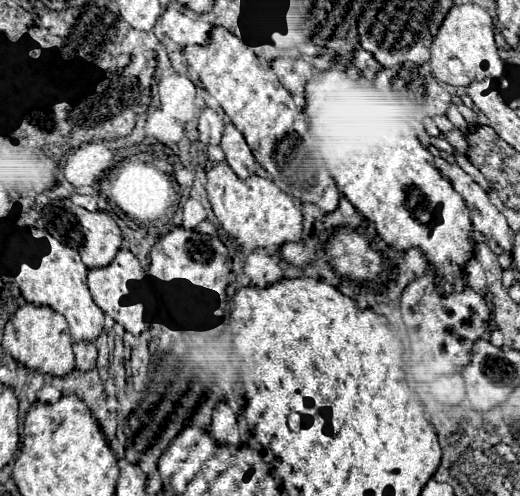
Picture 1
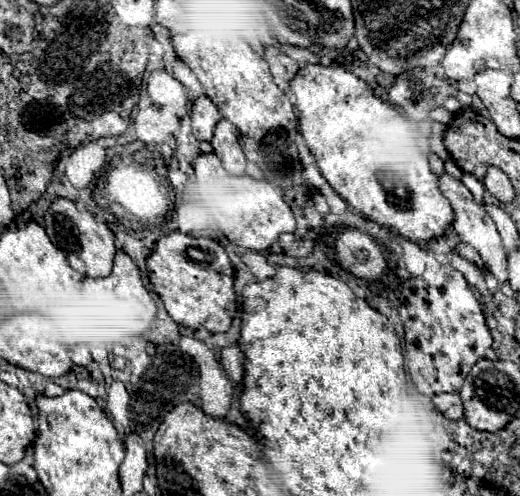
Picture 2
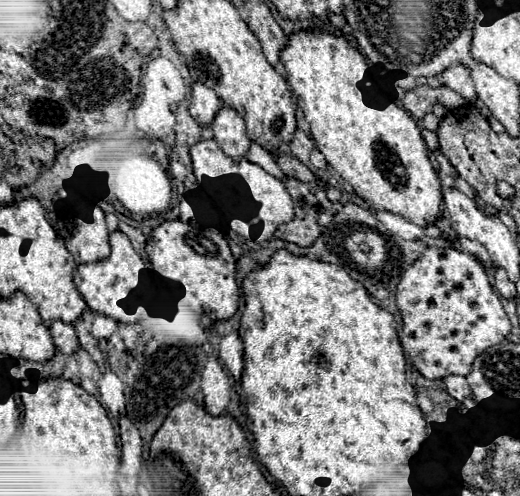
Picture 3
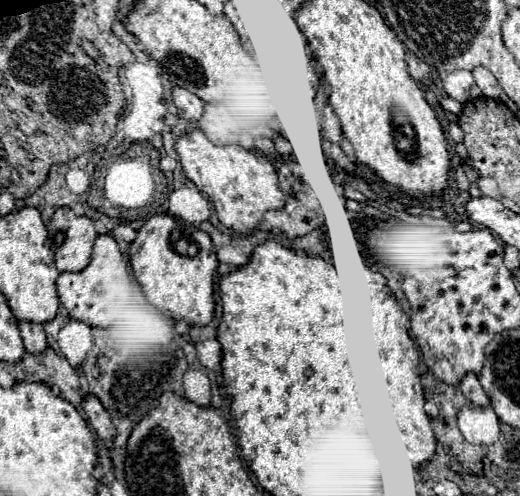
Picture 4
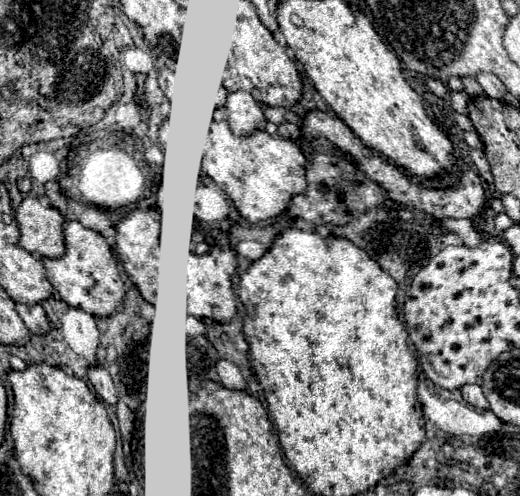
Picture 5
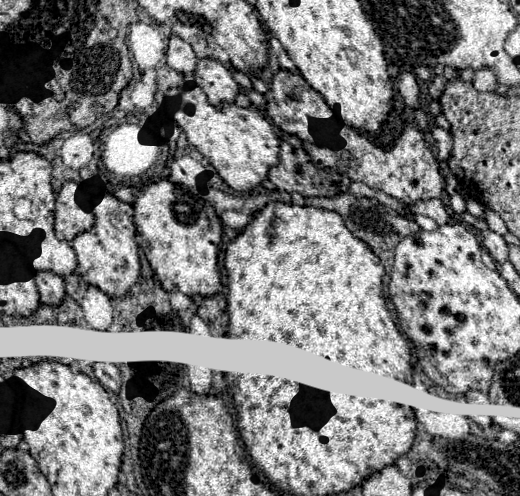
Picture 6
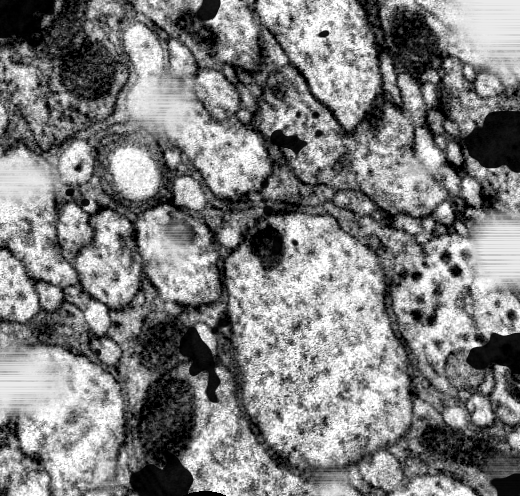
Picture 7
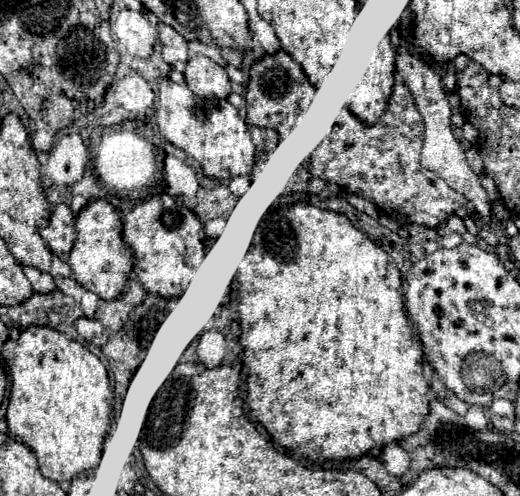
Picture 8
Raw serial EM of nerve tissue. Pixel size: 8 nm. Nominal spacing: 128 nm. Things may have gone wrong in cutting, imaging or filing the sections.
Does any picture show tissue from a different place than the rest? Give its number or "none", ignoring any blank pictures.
none

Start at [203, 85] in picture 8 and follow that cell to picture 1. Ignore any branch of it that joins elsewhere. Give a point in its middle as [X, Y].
[238, 154]

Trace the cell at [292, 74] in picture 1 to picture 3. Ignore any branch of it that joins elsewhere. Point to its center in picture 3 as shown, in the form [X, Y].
[272, 38]

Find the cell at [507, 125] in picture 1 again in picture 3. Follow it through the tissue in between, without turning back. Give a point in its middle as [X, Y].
[411, 15]

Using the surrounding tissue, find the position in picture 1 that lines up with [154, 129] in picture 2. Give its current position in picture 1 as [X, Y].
[158, 127]

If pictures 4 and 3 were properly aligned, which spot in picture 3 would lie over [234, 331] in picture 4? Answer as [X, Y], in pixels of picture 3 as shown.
[253, 319]

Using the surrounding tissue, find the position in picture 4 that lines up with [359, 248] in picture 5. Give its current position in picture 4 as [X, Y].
[327, 252]

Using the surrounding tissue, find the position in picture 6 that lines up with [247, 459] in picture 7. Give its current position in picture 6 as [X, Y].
[241, 482]

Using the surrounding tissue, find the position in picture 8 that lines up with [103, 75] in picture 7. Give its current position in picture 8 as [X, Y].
[96, 63]

